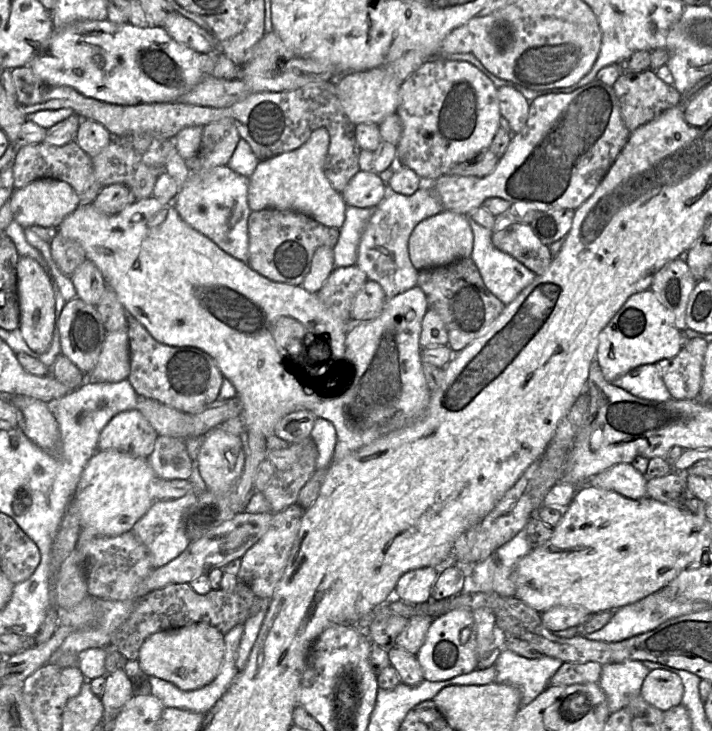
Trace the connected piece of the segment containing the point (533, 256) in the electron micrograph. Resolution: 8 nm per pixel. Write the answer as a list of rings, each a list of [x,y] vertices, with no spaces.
[[[512,223],[502,230],[493,231],[491,240],[496,248],[517,259],[536,275],[545,273],[551,264],[552,255],[548,246],[543,244],[534,234],[530,224]]]

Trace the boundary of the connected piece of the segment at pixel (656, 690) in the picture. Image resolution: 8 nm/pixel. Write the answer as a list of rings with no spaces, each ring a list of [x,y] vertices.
[[[656,669],[646,676],[640,696],[647,703],[664,712],[681,704],[683,693],[683,682],[677,674]]]

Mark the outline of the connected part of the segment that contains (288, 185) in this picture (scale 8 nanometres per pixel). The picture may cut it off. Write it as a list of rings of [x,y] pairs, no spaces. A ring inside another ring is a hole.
[[[318,128],[299,148],[259,161],[249,178],[248,205],[251,211],[268,208],[296,211],[312,217],[322,225],[340,229],[347,205],[323,171],[328,146],[327,130]]]

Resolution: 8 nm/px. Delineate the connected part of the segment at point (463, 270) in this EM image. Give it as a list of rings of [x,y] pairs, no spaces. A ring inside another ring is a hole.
[[[471,257],[418,271],[417,286],[425,293],[429,309],[434,310],[444,322],[448,332],[448,345],[454,353],[483,335],[505,308],[485,286]]]

